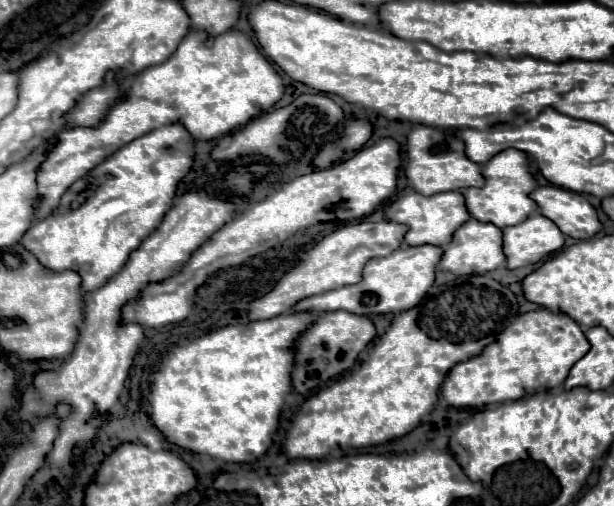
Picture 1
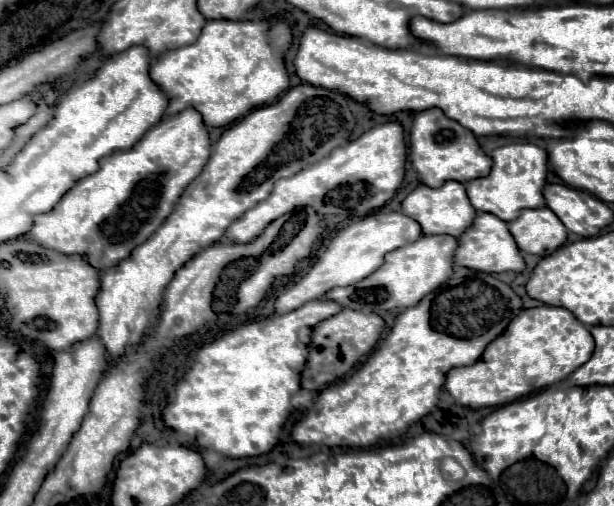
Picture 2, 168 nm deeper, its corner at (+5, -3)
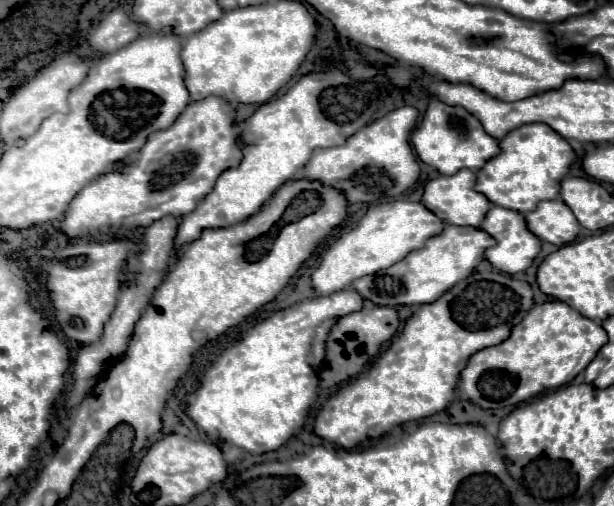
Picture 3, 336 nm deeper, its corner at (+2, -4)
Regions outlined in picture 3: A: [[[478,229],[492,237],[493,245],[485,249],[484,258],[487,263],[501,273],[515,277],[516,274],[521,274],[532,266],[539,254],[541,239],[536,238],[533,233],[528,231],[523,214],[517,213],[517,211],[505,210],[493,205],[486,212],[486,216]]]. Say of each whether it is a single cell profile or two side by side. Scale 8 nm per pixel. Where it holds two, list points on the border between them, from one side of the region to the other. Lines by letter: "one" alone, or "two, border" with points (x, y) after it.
A: one

